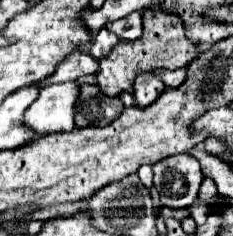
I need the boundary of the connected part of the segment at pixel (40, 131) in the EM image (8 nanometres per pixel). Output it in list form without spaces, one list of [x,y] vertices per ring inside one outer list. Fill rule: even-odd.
[[[63,82],[41,88],[39,98],[25,112],[25,124],[33,128],[37,136],[73,130],[75,102],[81,90],[79,86],[79,82]]]

